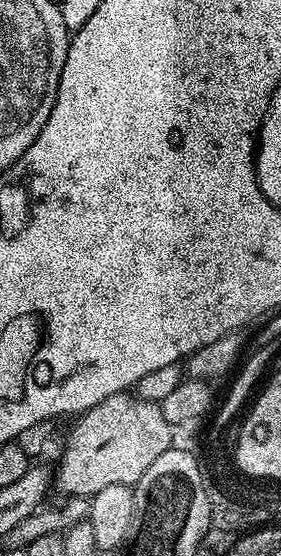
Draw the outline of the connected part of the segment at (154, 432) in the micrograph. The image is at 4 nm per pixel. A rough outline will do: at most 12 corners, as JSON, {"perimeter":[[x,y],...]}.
{"perimeter":[[122,393],[72,420],[55,487],[133,487],[174,446],[160,406]]}

